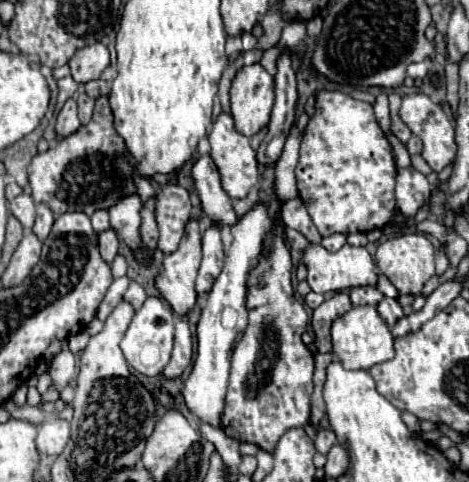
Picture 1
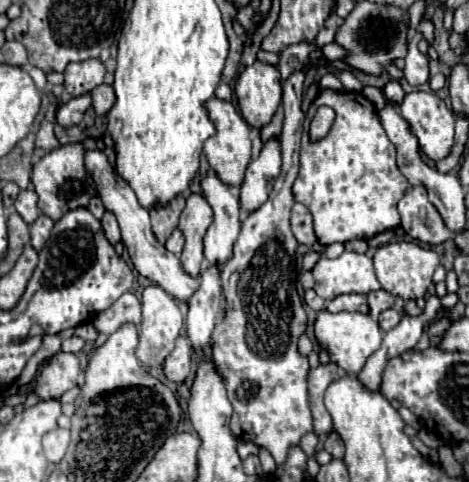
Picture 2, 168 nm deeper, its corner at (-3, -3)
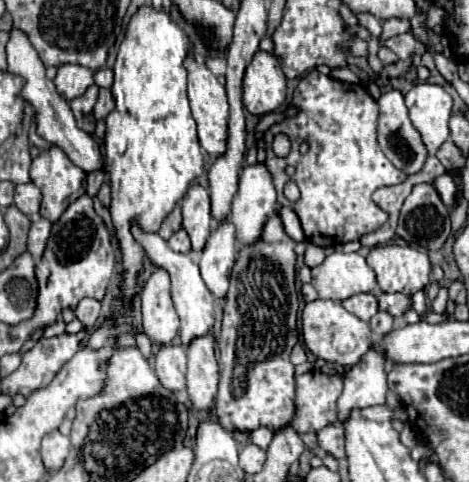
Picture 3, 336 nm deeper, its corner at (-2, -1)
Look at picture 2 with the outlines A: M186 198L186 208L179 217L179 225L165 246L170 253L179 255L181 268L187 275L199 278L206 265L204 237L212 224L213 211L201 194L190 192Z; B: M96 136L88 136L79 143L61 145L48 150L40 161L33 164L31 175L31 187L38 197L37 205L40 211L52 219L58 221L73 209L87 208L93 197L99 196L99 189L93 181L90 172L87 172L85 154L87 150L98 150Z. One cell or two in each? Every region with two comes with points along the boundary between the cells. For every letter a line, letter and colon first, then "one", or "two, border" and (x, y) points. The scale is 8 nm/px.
A: two, border (176, 228), (184, 237), (184, 243), (179, 254)
B: one

